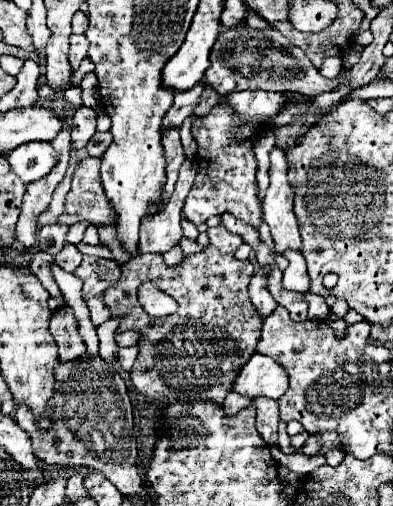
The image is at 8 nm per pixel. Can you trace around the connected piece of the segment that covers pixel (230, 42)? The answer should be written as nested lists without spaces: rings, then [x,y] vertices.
[[[238,25],[232,29],[224,29],[210,53],[210,69],[206,69],[206,83],[214,87],[218,93],[228,95],[232,91],[242,89],[264,89],[264,91],[296,91],[308,97],[316,97],[328,91],[336,91],[342,83],[346,83],[346,75],[350,69],[342,69],[336,79],[326,79],[322,73],[310,63],[310,59],[288,39],[280,35],[280,31],[256,31],[248,25]]]

